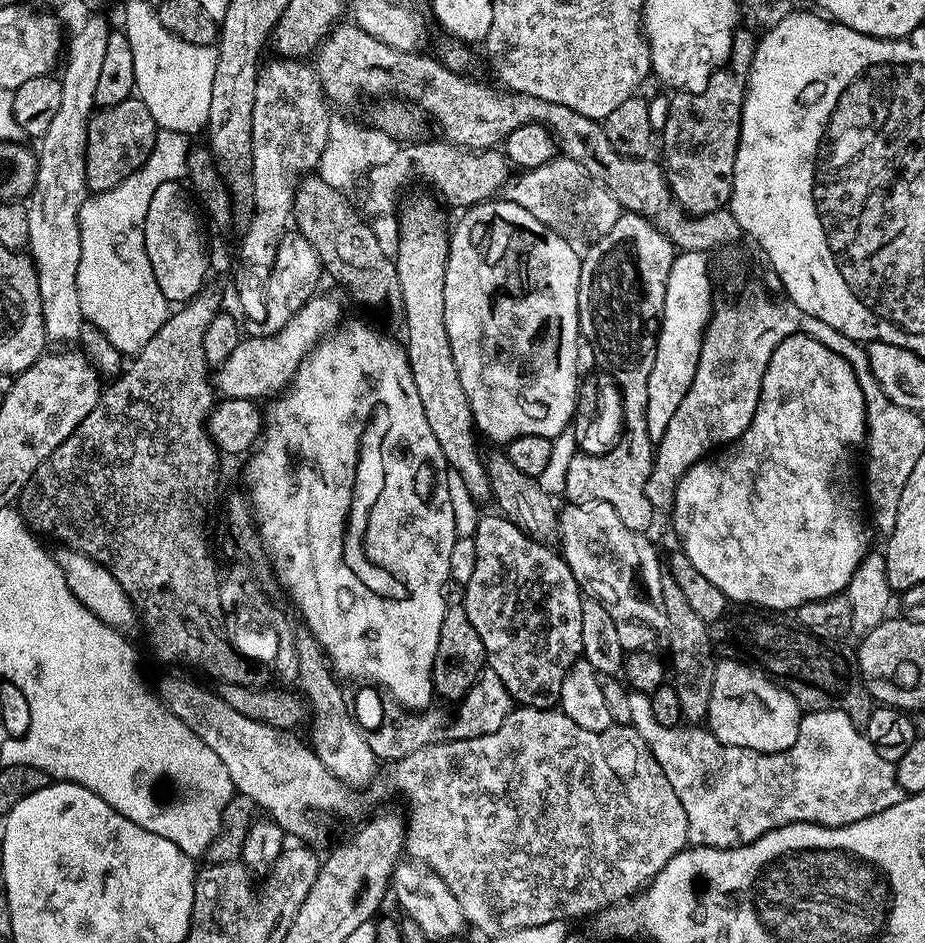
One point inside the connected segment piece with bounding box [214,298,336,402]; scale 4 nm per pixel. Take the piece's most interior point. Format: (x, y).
(262, 365)

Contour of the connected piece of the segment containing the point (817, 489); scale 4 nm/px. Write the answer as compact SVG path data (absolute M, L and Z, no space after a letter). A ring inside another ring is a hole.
M801 334L787 337L778 345L769 365L766 366L763 405L760 406L759 415L755 416L756 423L750 422L749 428L741 434L740 439L727 445L733 456L708 466L697 462L678 483L672 515L674 514L674 528L682 542L681 549L690 558L690 562L698 566L698 574L710 578L710 582L714 582L714 586L718 586L718 590L722 590L722 594L728 597L729 601L736 603L737 600L740 603L737 605L759 606L764 610L795 610L811 600L821 600L843 593L856 568L865 558L870 524L866 519L866 500L862 495L862 484L861 481L860 484L856 481L856 451L859 448L861 451L866 440L864 396L860 389L857 369L852 369L838 353L831 352L828 348L831 347L825 341Z

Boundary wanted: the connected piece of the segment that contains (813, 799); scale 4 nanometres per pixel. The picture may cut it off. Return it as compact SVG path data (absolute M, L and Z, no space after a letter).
M838 710L801 715L798 738L785 752L755 752L730 746L704 726L671 728L662 726L657 720L644 720L644 724L635 730L650 746L658 766L662 766L662 774L666 774L670 786L674 786L682 810L686 810L688 844L692 846L721 850L737 848L787 824L846 826L902 802L906 795L896 781L895 763L882 758L867 735L850 722L846 713Z

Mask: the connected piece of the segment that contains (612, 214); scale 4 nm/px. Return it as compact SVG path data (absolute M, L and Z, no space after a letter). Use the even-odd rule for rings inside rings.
M557 158L537 168L529 168L519 173L520 177L510 184L510 198L522 210L530 210L538 222L542 222L550 230L554 230L569 245L584 244L591 246L601 240L610 230L614 230L614 222L622 215L620 204L591 176L578 162L567 158Z

